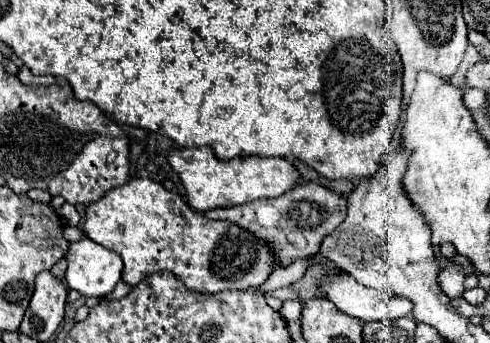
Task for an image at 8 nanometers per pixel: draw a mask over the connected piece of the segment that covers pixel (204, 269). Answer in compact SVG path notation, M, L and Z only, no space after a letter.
M131 179L123 187L111 189L99 201L87 205L85 211L85 233L95 243L115 251L123 259L123 281L129 285L141 283L147 275L155 271L171 271L175 273L187 289L201 293L219 293L227 289L239 291L257 291L269 275L275 271L277 255L275 249L259 239L257 235L241 229L231 221L211 221L201 213L193 211L179 193L167 191L161 183L151 179Z

